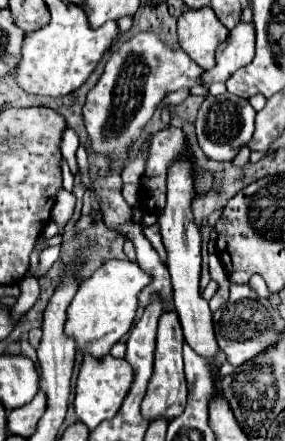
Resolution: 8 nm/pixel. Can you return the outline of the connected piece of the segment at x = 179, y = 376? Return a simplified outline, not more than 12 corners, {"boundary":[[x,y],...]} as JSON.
{"boundary":[[175,312],[157,328],[155,368],[141,404],[147,420],[183,412],[183,330]]}

